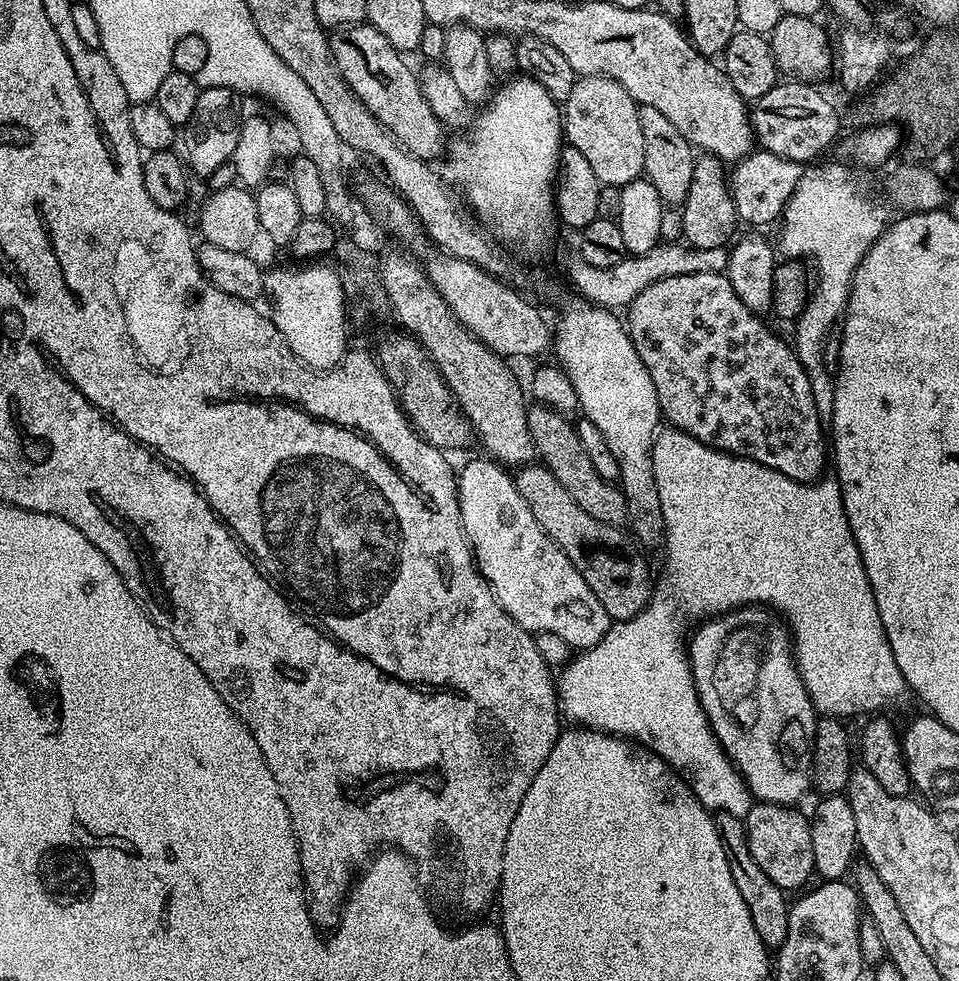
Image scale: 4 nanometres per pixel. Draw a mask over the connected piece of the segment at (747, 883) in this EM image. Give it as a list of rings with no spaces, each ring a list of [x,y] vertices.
[[[717,812],[714,819],[720,841],[726,850],[726,862],[730,862],[730,874],[734,878],[734,886],[738,886],[738,894],[742,894],[742,902],[746,902],[746,910],[750,910],[754,930],[758,930],[758,938],[762,938],[762,942],[769,950],[779,950],[788,929],[790,900],[787,898],[789,897],[759,869],[758,864],[751,857],[750,846],[747,845],[745,821],[729,812]]]

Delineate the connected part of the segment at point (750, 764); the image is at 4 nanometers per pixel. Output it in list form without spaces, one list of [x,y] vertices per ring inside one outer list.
[[[745,606],[730,612],[723,613],[705,619],[699,625],[700,629],[696,633],[691,633],[686,644],[688,653],[688,664],[692,668],[692,681],[696,687],[696,696],[700,700],[702,710],[708,719],[708,727],[712,729],[716,740],[724,747],[727,754],[740,777],[744,779],[744,785],[752,793],[757,801],[765,804],[786,804],[789,806],[799,805],[800,799],[813,787],[813,744],[815,742],[816,723],[818,713],[812,707],[812,699],[806,690],[806,686],[800,677],[800,669],[797,668],[794,659],[794,641],[790,635],[790,629],[783,619],[775,611],[764,606]]]

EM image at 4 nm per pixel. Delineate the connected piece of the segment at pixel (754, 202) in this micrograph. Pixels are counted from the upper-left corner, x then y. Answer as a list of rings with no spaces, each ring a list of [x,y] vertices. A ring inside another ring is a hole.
[[[753,150],[741,160],[735,161],[728,180],[728,190],[736,207],[737,217],[748,224],[775,225],[781,219],[788,200],[806,175],[805,165],[799,160],[778,158],[763,150]]]

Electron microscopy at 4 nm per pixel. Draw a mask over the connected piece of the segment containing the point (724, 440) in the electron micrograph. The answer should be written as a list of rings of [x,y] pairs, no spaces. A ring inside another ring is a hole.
[[[718,273],[682,274],[680,277],[662,278],[653,284],[645,286],[642,291],[633,298],[627,306],[626,327],[628,336],[634,342],[634,350],[638,350],[638,358],[650,370],[650,378],[654,381],[654,390],[658,390],[658,402],[660,403],[661,417],[671,427],[689,432],[698,442],[702,442],[711,448],[717,448],[719,452],[728,452],[732,456],[745,456],[748,460],[758,462],[767,468],[778,470],[786,474],[791,480],[815,482],[821,479],[824,468],[824,459],[829,459],[830,448],[826,443],[826,428],[822,423],[820,407],[814,402],[814,390],[810,390],[810,378],[802,366],[802,362],[796,357],[793,345],[788,344],[780,336],[775,336],[757,313],[750,311],[734,294],[734,286],[730,286],[727,275]]]

